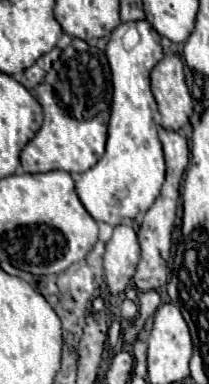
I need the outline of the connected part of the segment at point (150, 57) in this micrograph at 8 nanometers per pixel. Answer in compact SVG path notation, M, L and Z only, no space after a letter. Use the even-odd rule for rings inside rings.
M147 20L119 24L117 30L113 30L111 40L107 44L107 60L109 60L111 78L113 78L111 120L105 123L107 124L107 150L93 168L89 168L87 172L71 174L81 204L97 222L119 226L119 224L135 220L139 214L145 214L153 206L165 182L165 158L163 158L163 148L161 148L157 126L152 116L152 111L156 111L157 105L149 88L149 72L161 58L163 58L163 50L159 44L159 36L155 34L155 30L151 28Z

